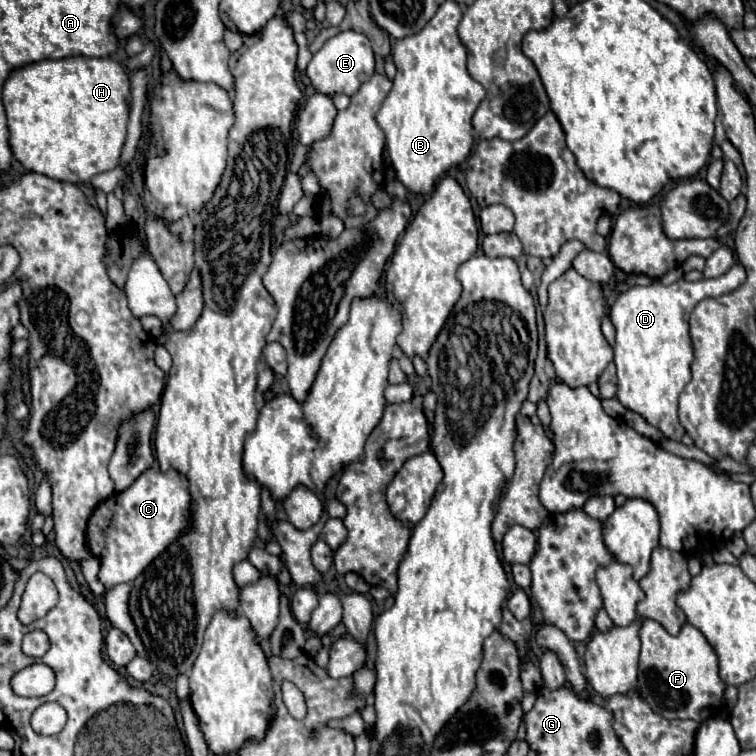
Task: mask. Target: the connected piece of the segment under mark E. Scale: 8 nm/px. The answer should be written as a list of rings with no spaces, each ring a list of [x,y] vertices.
[[[343,30],[329,38],[321,50],[311,58],[307,66],[307,76],[311,78],[311,84],[315,90],[333,96],[333,94],[347,94],[353,96],[361,84],[365,84],[375,70],[375,58],[371,50],[371,42],[365,34],[355,30]]]

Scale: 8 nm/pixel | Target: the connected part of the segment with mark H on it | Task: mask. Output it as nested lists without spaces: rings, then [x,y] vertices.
[[[77,56],[17,68],[3,88],[13,156],[31,172],[85,184],[95,174],[119,166],[127,138],[129,102],[129,74],[111,58]]]

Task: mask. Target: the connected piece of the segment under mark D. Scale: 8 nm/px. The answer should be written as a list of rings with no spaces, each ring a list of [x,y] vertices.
[[[735,264],[729,272],[725,272],[719,278],[703,278],[697,282],[687,282],[687,280],[677,280],[669,286],[661,284],[659,280],[653,280],[647,286],[631,286],[627,292],[619,294],[615,304],[609,310],[609,318],[617,330],[615,338],[615,364],[617,364],[617,400],[631,412],[637,412],[643,416],[651,426],[659,428],[665,438],[669,440],[681,440],[685,434],[685,428],[679,424],[677,418],[677,398],[681,390],[687,386],[691,380],[689,364],[693,362],[693,346],[689,338],[689,314],[691,310],[705,298],[709,296],[723,296],[733,290],[737,290],[747,278],[745,266]]]

